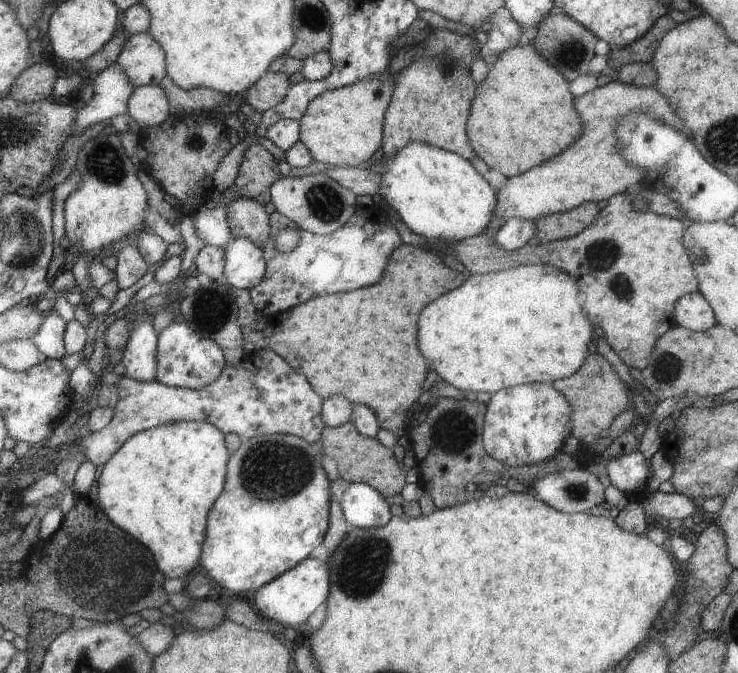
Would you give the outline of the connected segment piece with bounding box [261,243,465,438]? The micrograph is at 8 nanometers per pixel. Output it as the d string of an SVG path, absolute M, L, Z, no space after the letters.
M402 243L390 256L386 265L386 278L382 282L352 290L350 294L330 294L311 298L296 305L286 314L278 313L267 318L266 329L261 330L266 346L277 351L289 362L295 371L305 374L314 382L314 390L325 400L332 394L342 394L350 402L372 406L381 428L389 430L396 437L407 434L406 414L418 396L428 372L428 360L418 350L416 330L418 316L426 304L438 296L457 289L464 281L464 274L444 265L443 258L417 245Z

